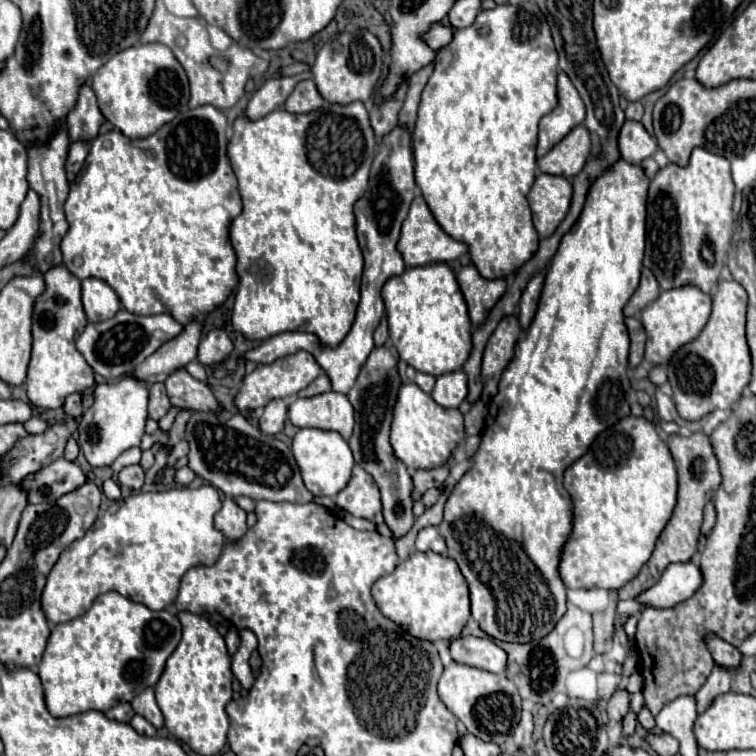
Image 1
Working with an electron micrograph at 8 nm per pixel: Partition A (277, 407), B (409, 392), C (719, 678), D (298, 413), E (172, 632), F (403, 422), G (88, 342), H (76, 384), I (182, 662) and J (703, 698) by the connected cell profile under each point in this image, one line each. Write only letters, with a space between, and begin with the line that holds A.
A
B F
C J
D
E
G
H
I

